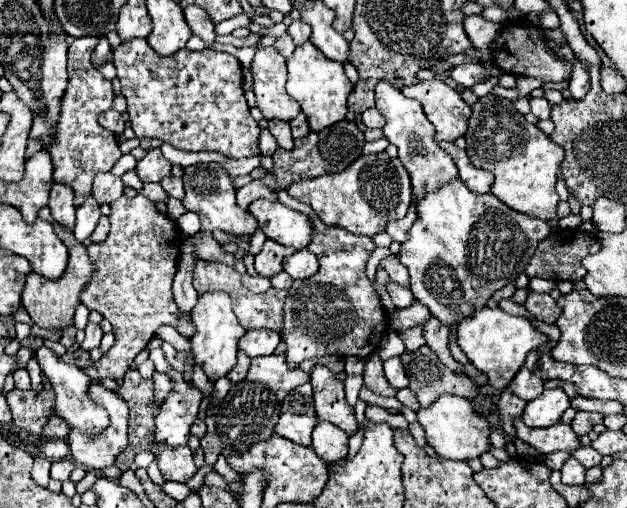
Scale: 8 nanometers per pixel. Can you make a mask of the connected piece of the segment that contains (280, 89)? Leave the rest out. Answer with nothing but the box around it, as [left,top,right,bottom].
[252,48,300,120]

